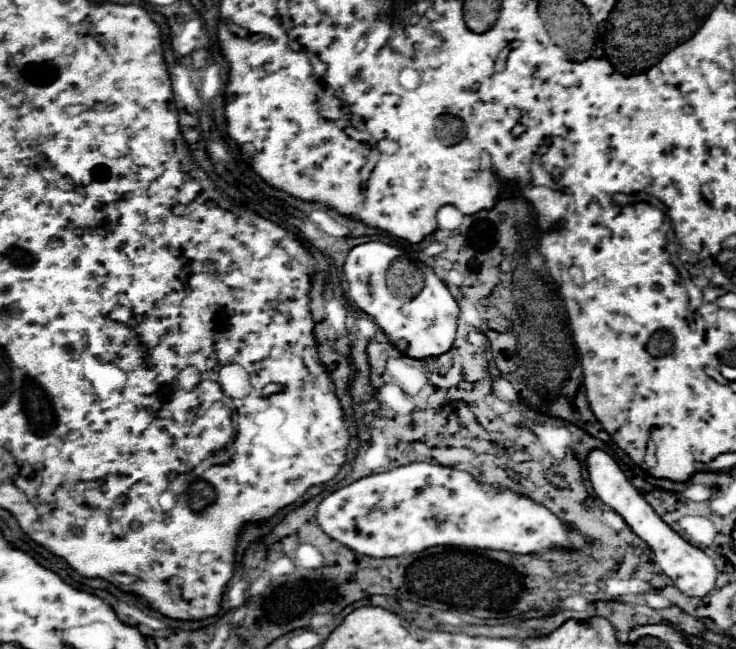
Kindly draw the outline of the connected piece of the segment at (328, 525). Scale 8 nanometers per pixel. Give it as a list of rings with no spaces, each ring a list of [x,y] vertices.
[[[433,463],[401,465],[385,473],[367,475],[359,481],[353,481],[351,485],[345,485],[343,489],[337,489],[319,503],[317,523],[335,541],[343,543],[355,553],[369,557],[401,557],[419,553],[433,545],[503,549],[509,553],[541,553],[549,547],[571,549],[575,535],[575,531],[563,525],[543,505],[511,491],[499,491],[495,495],[489,495],[483,485],[473,481],[469,473]]]

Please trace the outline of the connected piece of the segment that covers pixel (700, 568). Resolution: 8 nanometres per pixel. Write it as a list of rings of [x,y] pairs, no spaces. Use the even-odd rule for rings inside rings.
[[[595,449],[595,451],[589,453],[587,471],[589,471],[589,481],[593,483],[593,489],[595,489],[597,497],[605,505],[615,509],[627,521],[627,525],[651,547],[655,563],[659,563],[661,571],[669,579],[673,579],[673,583],[679,587],[679,591],[683,591],[689,597],[705,597],[715,587],[717,569],[715,569],[713,559],[709,555],[705,555],[701,549],[687,543],[669,525],[665,525],[661,521],[661,517],[653,511],[653,507],[643,499],[643,495],[639,495],[639,491],[627,481],[627,477],[619,469],[619,465],[605,451]]]

